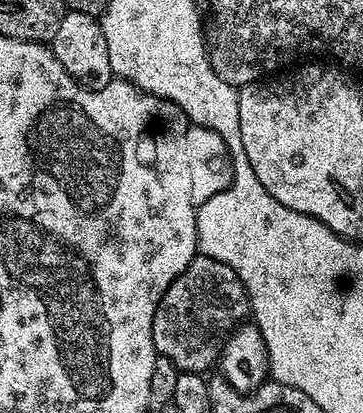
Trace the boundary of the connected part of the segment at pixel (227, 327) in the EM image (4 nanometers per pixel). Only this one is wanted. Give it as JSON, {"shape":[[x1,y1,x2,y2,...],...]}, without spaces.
{"shape":[[197,255,188,264,186,271,182,271,182,275,178,275,174,283,170,283,170,287,162,295,154,311,152,324,154,347,157,354,170,359,179,372,207,374,209,372,207,369,211,365,213,368,219,362,225,341,232,336,234,330,249,316,249,313,248,293,244,290,244,284,238,279,236,272,218,259]]}

